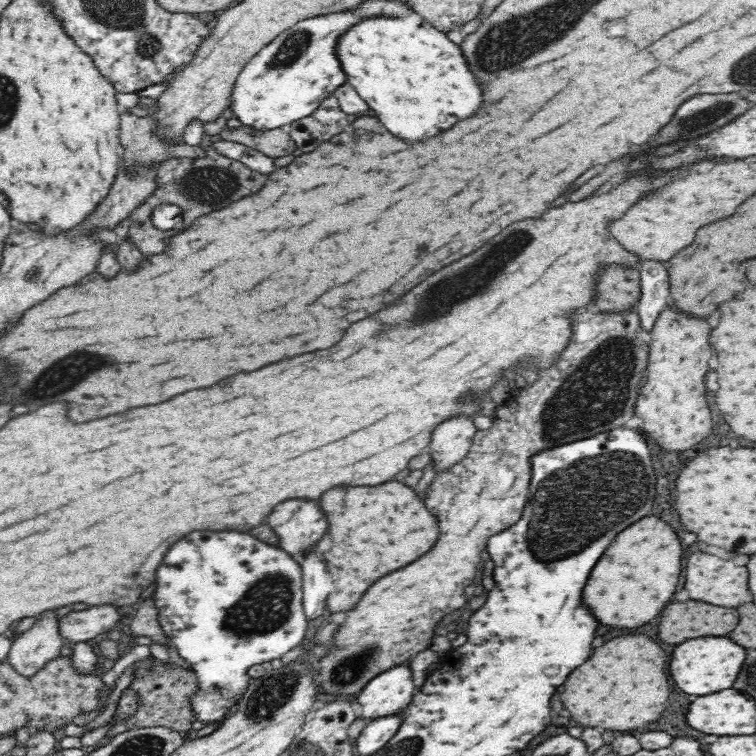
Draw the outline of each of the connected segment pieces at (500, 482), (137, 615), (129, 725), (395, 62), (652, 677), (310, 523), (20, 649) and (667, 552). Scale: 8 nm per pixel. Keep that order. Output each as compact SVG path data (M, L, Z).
M632 307L630 310L622 310L622 312L591 312L586 308L580 308L580 310L572 310L568 314L570 318L570 330L572 330L572 340L568 342L568 346L560 352L560 354L554 359L553 363L550 363L547 367L535 366L533 368L538 375L536 382L532 384L526 384L522 388L515 390L511 398L506 399L501 405L497 406L493 417L493 423L490 428L486 430L478 429L474 435L470 450L467 455L458 463L454 463L448 468L436 471L432 482L428 484L426 488L426 506L428 510L432 510L438 518L440 518L440 538L438 542L434 544L434 548L430 548L430 552L418 560L414 560L410 566L404 566L402 570L396 570L392 574L386 574L384 578L380 578L378 582L374 582L366 594L362 594L360 602L348 610L344 611L344 620L341 625L338 625L334 630L329 644L325 648L325 653L316 661L315 664L315 684L317 684L318 694L321 701L328 701L335 699L336 696L348 696L349 694L358 695L362 692L363 688L366 688L366 684L372 680L372 678L378 676L378 674L386 672L389 668L396 665L407 664L410 657L413 657L418 652L428 649L428 643L430 637L434 635L434 628L436 628L438 622L446 616L446 614L461 609L464 603L467 601L464 595L464 588L470 586L476 578L476 566L478 566L479 559L478 554L487 548L487 540L490 536L494 536L496 532L502 532L506 528L510 528L514 522L518 522L518 518L522 516L522 510L526 506L526 498L530 494L530 478L532 478L532 458L544 450L552 450L552 448L558 448L558 446L564 446L566 443L576 442L578 439L585 439L600 434L600 432L608 432L608 430L614 430L618 426L624 426L630 418L634 418L634 408L636 408L636 400L638 400L638 388L642 388L646 382L646 368L648 364L649 354L649 341L646 340L647 332L644 327L640 325L640 316L637 310Z
M152 596L141 599L130 614L133 617L130 625L134 636L151 636L154 643L163 645L170 641L160 625L160 609L156 607Z
M148 655L133 664L132 680L127 688L135 692L137 701L135 709L131 715L123 719L116 719L116 713L108 722L108 734L106 737L112 739L118 734L123 734L128 730L139 729L150 726L166 726L177 732L193 730L193 723L196 722L196 711L192 696L198 692L198 677L190 669L183 668L173 661L162 661Z
M422 16L400 18L400 20L366 20L362 26L348 30L338 44L338 60L346 72L347 83L367 102L374 116L384 124L384 128L406 142L420 142L438 136L438 132L448 132L460 120L474 116L482 102L484 90L478 76L470 70L468 60L464 58L458 44L446 38L444 32L438 32Z
M628 634L624 640L612 640L600 648L594 648L592 656L570 672L564 682L562 702L572 712L572 719L584 727L604 726L600 730L611 730L616 734L631 733L636 728L640 729L642 724L658 720L664 712L664 702L670 696L666 664L668 654L656 640L648 634Z
M300 498L280 502L268 516L268 522L280 537L277 546L292 556L302 554L300 550L318 542L320 536L328 530L328 520L320 504Z
M46 610L46 612L42 612L42 614L34 620L32 628L12 638L12 648L10 648L7 656L18 673L22 674L22 676L31 677L49 660L60 655L60 648L62 648L64 643L59 635L58 614L56 614L54 610Z
M656 514L644 516L614 538L614 544L590 574L584 600L602 624L618 628L642 626L674 598L682 574L682 554L674 528Z

